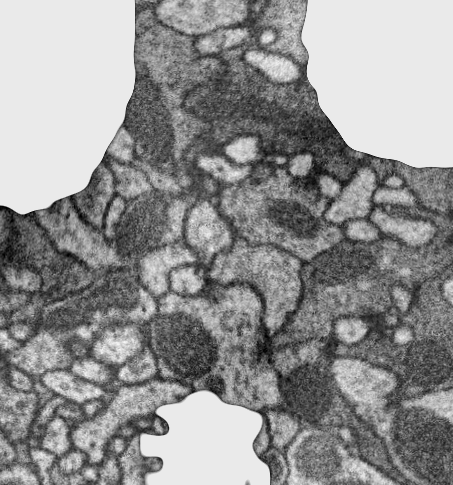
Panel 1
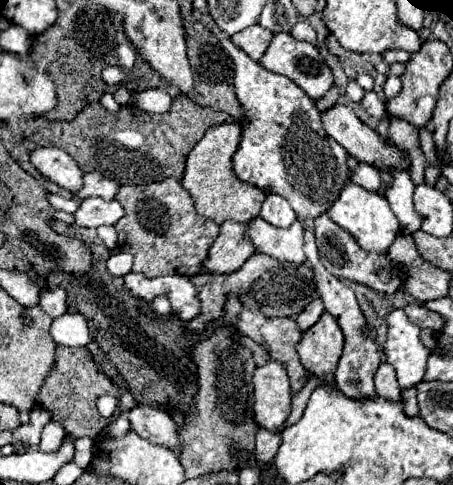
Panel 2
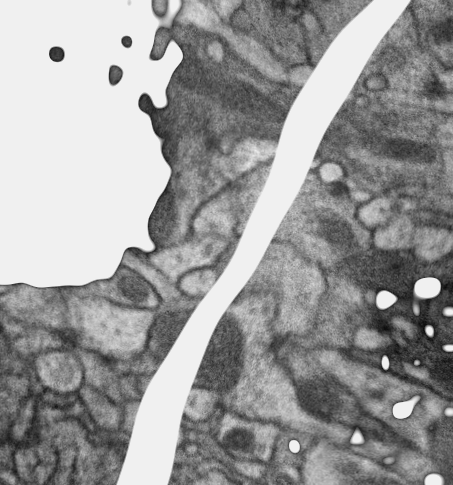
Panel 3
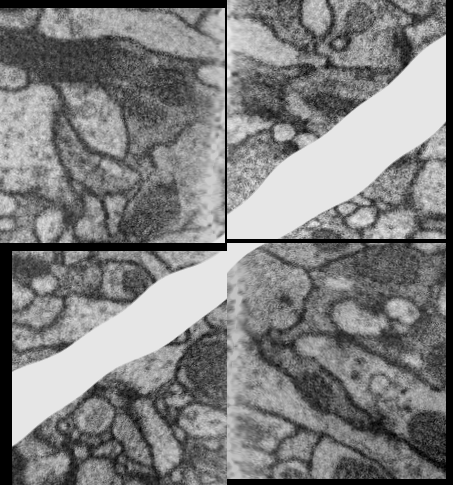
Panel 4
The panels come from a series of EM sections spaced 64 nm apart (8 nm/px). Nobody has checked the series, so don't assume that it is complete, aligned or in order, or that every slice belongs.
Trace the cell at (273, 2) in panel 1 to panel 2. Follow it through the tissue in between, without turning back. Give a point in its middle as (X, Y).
(71, 391)

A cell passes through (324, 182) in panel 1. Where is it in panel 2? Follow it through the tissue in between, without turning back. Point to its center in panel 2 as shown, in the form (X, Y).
(107, 234)

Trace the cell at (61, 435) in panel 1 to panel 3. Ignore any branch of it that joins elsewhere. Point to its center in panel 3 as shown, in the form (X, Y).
(46, 453)

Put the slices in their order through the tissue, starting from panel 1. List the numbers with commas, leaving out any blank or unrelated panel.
1, 2, 3, 4

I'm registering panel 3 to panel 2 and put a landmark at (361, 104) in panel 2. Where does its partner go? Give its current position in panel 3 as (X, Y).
(187, 430)

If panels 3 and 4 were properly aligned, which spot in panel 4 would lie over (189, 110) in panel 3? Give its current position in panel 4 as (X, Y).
(185, 126)

